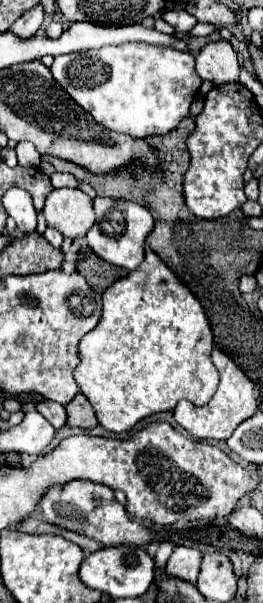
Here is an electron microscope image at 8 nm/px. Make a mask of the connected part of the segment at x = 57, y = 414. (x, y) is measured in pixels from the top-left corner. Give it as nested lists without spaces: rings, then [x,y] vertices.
[[[40,400],[36,402],[36,410],[48,418],[56,428],[62,428],[66,424],[66,410],[62,404],[56,404],[52,400]]]

